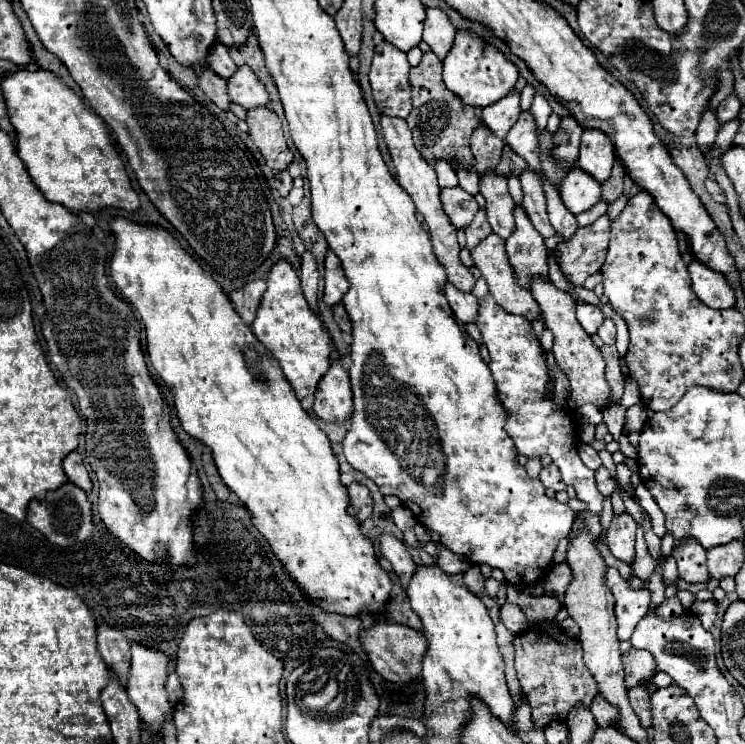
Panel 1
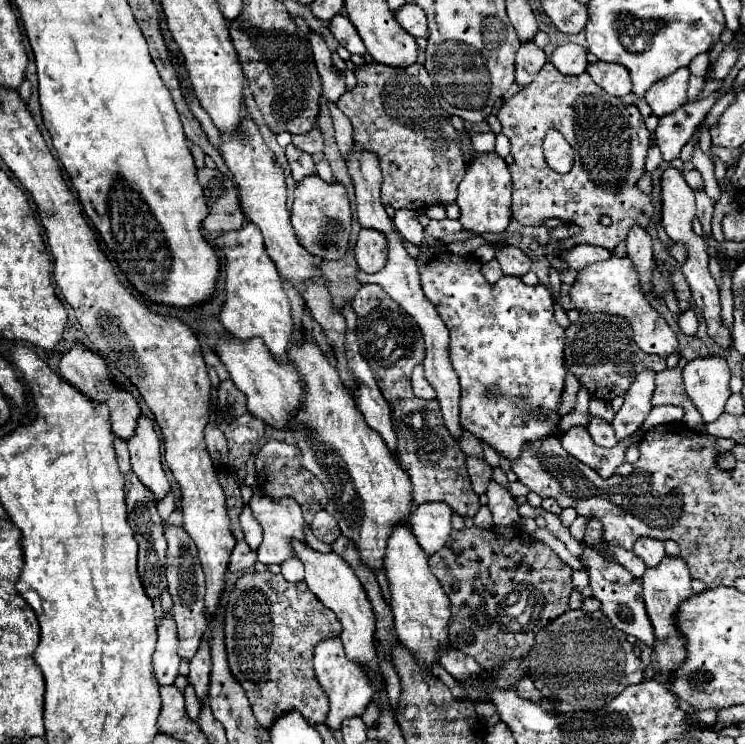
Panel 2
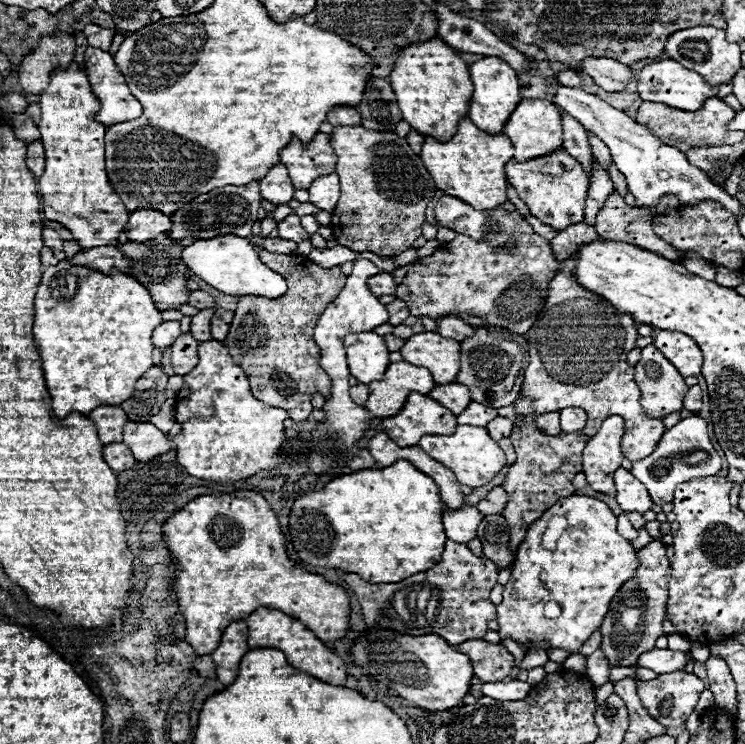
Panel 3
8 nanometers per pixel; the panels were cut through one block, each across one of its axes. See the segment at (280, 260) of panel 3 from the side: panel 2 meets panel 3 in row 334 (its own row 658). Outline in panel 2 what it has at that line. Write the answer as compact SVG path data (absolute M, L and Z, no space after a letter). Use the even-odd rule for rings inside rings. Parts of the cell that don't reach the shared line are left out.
M246 572L238 578L224 608L224 644L230 672L244 686L254 716L262 728L272 726L276 716L292 710L300 712L311 725L325 723L328 698L314 676L312 654L318 642L324 638L336 638L338 634L340 622L328 608L324 608L324 604L320 604L320 600L316 600L316 596L312 596L304 582L290 584L282 574L272 572Z

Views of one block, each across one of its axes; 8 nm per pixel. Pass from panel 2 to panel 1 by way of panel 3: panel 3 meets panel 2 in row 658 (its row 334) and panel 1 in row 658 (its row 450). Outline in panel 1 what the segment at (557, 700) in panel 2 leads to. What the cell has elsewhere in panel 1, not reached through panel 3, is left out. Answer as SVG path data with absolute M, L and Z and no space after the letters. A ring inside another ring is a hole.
M631 648L622 656L622 663L625 670L625 685L627 688L638 686L642 680L650 678L654 674L656 662L647 650Z

